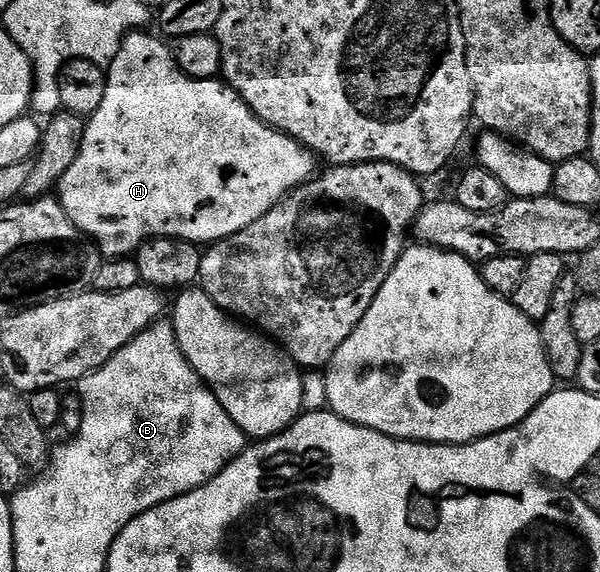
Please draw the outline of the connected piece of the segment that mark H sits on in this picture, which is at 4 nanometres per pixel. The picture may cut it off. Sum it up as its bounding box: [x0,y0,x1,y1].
[57,32,316,258]

